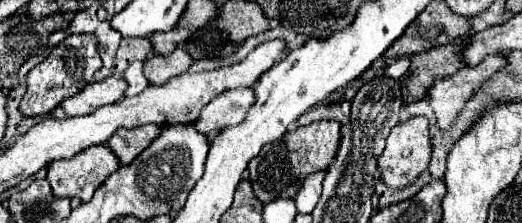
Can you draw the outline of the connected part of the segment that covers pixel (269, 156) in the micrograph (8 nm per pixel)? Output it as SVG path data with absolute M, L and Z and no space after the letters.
M314 121L304 127L298 127L294 131L288 131L280 141L264 145L264 149L250 161L250 181L254 187L256 197L262 203L274 201L274 199L294 199L300 179L308 177L310 173L328 169L332 163L340 141L340 123L338 121Z

